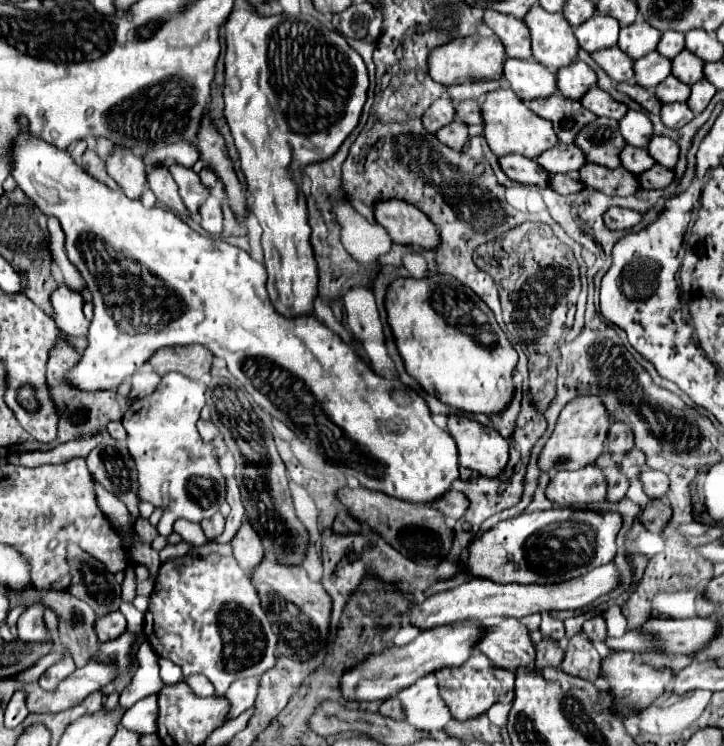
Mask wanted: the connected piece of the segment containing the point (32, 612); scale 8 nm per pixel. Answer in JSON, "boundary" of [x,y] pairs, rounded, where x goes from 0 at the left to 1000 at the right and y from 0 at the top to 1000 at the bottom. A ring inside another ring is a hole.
{"boundary":[[[44,812],[41,818],[33,818],[22,834],[25,839],[25,853],[36,861],[58,861],[64,855],[69,855],[66,842],[61,839],[58,831],[58,812]]]}

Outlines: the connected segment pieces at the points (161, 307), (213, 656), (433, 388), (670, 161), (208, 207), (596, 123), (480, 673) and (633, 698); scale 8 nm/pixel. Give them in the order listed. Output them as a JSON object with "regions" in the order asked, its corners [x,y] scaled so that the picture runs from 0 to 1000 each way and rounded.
{"regions":[[[[28,180],[22,193],[19,193],[19,228],[17,228],[17,236],[22,239],[25,252],[30,252],[36,257],[36,263],[64,290],[77,290],[83,295],[86,308],[91,314],[94,346],[110,362],[110,367],[119,375],[119,381],[124,386],[124,394],[130,399],[130,426],[127,426],[127,434],[124,434],[124,442],[122,442],[122,466],[116,469],[110,485],[91,499],[88,509],[94,512],[94,517],[116,523],[116,525],[124,525],[124,523],[160,523],[169,509],[180,507],[207,480],[207,475],[213,475],[213,469],[227,466],[227,464],[282,461],[282,464],[296,466],[296,472],[301,472],[301,480],[307,480],[312,485],[318,499],[334,512],[334,517],[343,523],[343,528],[351,534],[351,539],[362,550],[373,552],[373,558],[378,558],[381,563],[392,566],[428,603],[439,606],[456,625],[464,625],[464,627],[470,627],[472,633],[478,633],[478,635],[483,635],[489,641],[500,641],[503,643],[503,654],[522,657],[522,660],[530,660],[536,665],[544,665],[544,668],[561,670],[561,673],[594,676],[594,673],[605,670],[616,657],[622,657],[627,643],[633,643],[635,633],[633,633],[630,592],[624,590],[624,584],[616,576],[610,576],[610,574],[605,574],[599,568],[588,536],[572,520],[555,515],[550,507],[530,507],[530,504],[519,501],[503,483],[492,480],[492,472],[481,461],[475,461],[472,453],[459,440],[453,440],[450,434],[445,434],[434,424],[392,426],[390,421],[384,421],[378,416],[373,399],[370,399],[370,391],[367,391],[367,359],[362,354],[356,354],[354,349],[348,349],[343,338],[337,338],[329,330],[320,330],[320,327],[296,322],[290,316],[273,314],[257,298],[251,298],[249,290],[243,290],[235,282],[199,279],[193,271],[185,271],[185,268],[174,265],[169,257],[157,257],[149,249],[141,249],[141,244],[124,239],[124,233],[119,233],[97,212],[97,206],[91,201],[86,204],[77,196],[69,196],[66,190],[58,190],[55,185],[41,185],[41,180]]],[[[254,745],[224,756],[213,794],[207,796],[207,812],[199,823],[199,853],[224,882],[243,887],[254,906],[282,903],[296,917],[301,936],[312,930],[323,912],[362,906],[381,890],[381,850],[343,769],[329,759],[323,745]]],[[[594,367],[591,373],[541,375],[533,386],[530,408],[544,461],[558,483],[561,499],[575,507],[591,528],[644,552],[682,555],[699,547],[710,528],[707,496],[715,485],[715,475],[688,437],[680,416],[666,405],[666,399],[660,399],[660,394],[622,367]]],[[[901,182],[895,196],[892,196],[895,206],[906,214],[906,220],[917,223],[917,225],[931,225],[934,214],[936,214],[936,193],[928,185],[920,182]]],[[[290,263],[279,279],[276,279],[276,290],[279,290],[279,298],[276,303],[287,311],[287,314],[304,314],[307,311],[307,276],[304,276],[304,268]]],[[[823,158],[796,180],[793,193],[804,201],[812,217],[854,225],[854,201],[859,201],[865,190],[859,190],[859,182],[854,182],[851,161]]],[[[652,877],[638,893],[633,895],[610,895],[605,901],[599,901],[602,912],[605,912],[605,922],[608,922],[608,933],[613,936],[616,946],[622,949],[622,957],[627,965],[641,968],[649,962],[657,962],[663,957],[669,957],[685,938],[693,944],[704,944],[710,936],[710,912],[707,903],[693,901],[691,914],[682,903],[677,903],[677,885],[666,877]]],[[[862,874],[862,877],[843,877],[843,882],[834,887],[831,901],[829,901],[840,914],[843,914],[843,930],[848,930],[848,952],[854,960],[867,960],[870,954],[884,954],[903,936],[917,930],[917,920],[928,914],[928,901],[923,895],[901,895],[895,890],[878,890],[876,887],[876,874]]]]}

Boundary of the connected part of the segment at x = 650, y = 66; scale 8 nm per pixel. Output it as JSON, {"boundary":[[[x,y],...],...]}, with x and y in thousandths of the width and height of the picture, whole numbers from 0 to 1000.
{"boundary":[[[901,70],[890,78],[876,80],[878,113],[887,118],[906,118],[917,105],[925,102],[925,80]]]}

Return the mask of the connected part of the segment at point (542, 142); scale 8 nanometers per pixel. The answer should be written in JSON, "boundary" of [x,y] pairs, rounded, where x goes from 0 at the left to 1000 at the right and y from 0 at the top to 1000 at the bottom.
{"boundary":[[[704,118],[674,123],[669,129],[669,137],[663,139],[663,153],[669,161],[666,182],[671,185],[677,201],[685,209],[691,209],[691,206],[721,206],[727,212],[743,212],[743,206],[749,206],[760,196],[765,196],[765,190],[771,190],[760,164],[743,158]]]}

